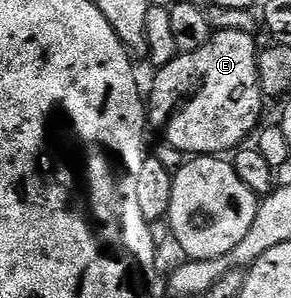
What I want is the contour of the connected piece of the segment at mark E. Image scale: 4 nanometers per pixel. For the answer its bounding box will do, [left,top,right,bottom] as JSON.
[146,30,264,157]

